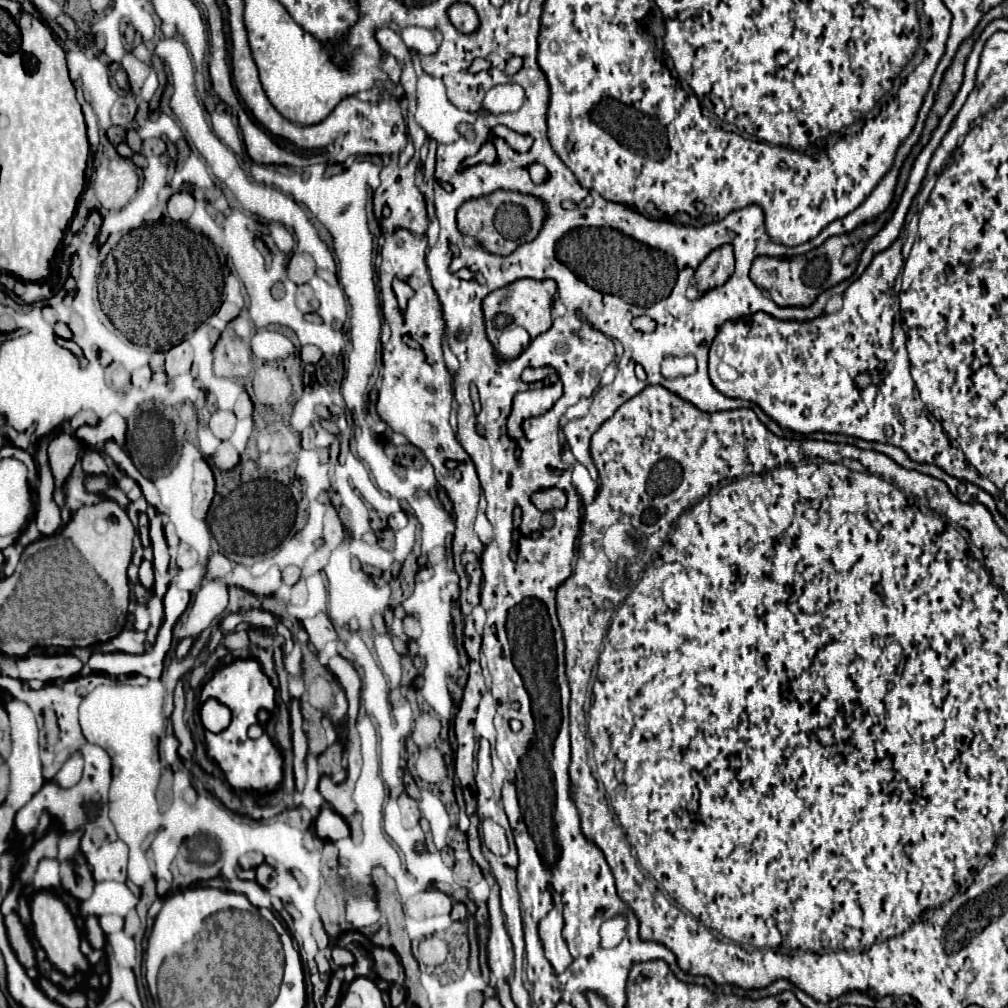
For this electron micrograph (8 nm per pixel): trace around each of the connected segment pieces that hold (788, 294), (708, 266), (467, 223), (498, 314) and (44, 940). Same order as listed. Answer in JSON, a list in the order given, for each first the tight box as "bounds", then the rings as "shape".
[{"bounds":[750,210,892,308],"shape":[[[888,210],[884,216],[880,216],[876,222],[872,224],[864,224],[860,228],[856,228],[854,232],[850,234],[844,234],[844,236],[832,236],[828,238],[822,246],[802,254],[802,256],[796,256],[796,258],[770,258],[770,256],[758,256],[754,262],[752,262],[752,268],[750,268],[750,280],[758,286],[758,288],[764,288],[768,290],[770,298],[782,306],[782,308],[806,308],[810,306],[822,292],[830,290],[832,286],[840,284],[842,280],[850,278],[858,266],[858,260],[842,260],[842,256],[846,252],[852,252],[854,258],[858,258],[862,254],[862,250],[866,248],[868,240],[878,234],[882,230],[882,226],[890,220],[890,214],[892,210]]]},{"bounds":[694,244,734,296],"shape":[[[724,244],[720,248],[716,248],[714,252],[710,252],[706,256],[706,260],[694,272],[698,294],[702,296],[702,294],[722,286],[732,276],[732,272],[734,272],[734,252],[732,252],[730,244]]]},{"bounds":[456,190,546,256],"shape":[[[496,190],[490,196],[466,200],[458,208],[456,220],[458,220],[458,230],[464,236],[472,236],[478,244],[482,244],[492,254],[508,256],[520,244],[530,242],[538,236],[542,222],[544,222],[544,216],[546,216],[546,210],[544,210],[542,200],[528,196],[528,194],[520,194],[520,192]]]},{"bounds":[482,278,556,346],"shape":[[[522,278],[516,280],[504,288],[498,288],[494,292],[490,292],[484,300],[482,300],[482,312],[484,312],[484,324],[486,324],[486,336],[492,342],[492,346],[498,344],[498,338],[502,334],[504,326],[510,324],[518,324],[522,328],[526,328],[526,332],[536,338],[538,334],[546,332],[552,326],[552,318],[550,318],[550,308],[552,308],[552,300],[556,294],[556,284],[552,280],[530,280],[530,278]]]},{"bounds":[30,892,90,976],"shape":[[[38,892],[32,900],[30,912],[32,912],[34,934],[40,942],[40,946],[44,948],[48,960],[52,962],[52,966],[66,976],[74,976],[76,972],[86,972],[90,968],[90,964],[88,964],[86,956],[80,952],[80,934],[78,934],[74,918],[68,912],[68,908],[64,906],[64,902],[50,892]]]}]

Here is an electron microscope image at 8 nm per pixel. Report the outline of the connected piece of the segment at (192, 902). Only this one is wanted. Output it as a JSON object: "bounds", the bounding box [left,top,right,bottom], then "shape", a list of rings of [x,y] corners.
{"bounds":[146,888,256,992],"shape":[[[188,888],[184,892],[174,892],[172,896],[168,896],[164,900],[164,906],[154,920],[154,928],[150,932],[148,948],[146,948],[146,982],[152,992],[156,988],[156,972],[160,968],[164,956],[172,956],[172,954],[180,952],[184,942],[194,940],[194,936],[200,932],[204,918],[208,918],[210,914],[214,914],[222,908],[240,908],[240,910],[248,910],[248,912],[256,910],[246,896],[236,894],[236,892],[222,892],[216,888]]]}

